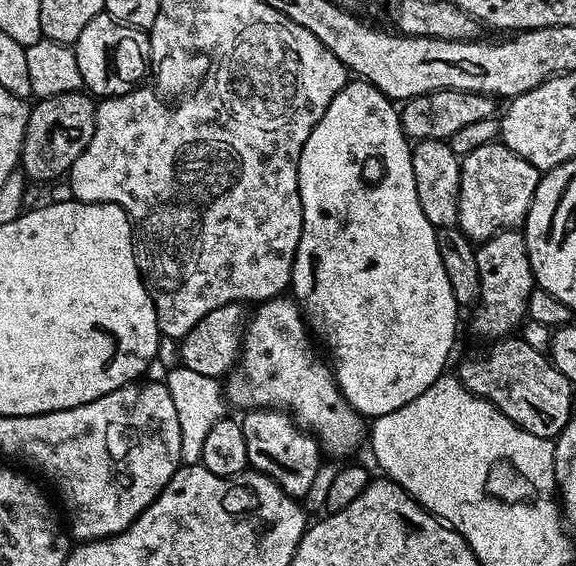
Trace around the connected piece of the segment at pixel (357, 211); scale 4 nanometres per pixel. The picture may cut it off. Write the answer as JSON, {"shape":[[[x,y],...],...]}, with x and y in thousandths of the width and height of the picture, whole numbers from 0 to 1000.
{"shape":[[[606,141],[594,161],[575,177],[573,187],[566,189],[559,210],[552,210],[545,231],[538,231],[538,246],[531,246],[524,260],[517,288],[517,330],[524,352],[524,415],[517,422],[517,443],[507,473],[503,511],[510,519],[510,530],[519,539],[536,583],[547,590],[552,602],[556,594],[557,611],[563,608],[569,615],[568,629],[573,633],[576,659],[608,719],[620,723],[634,740],[677,733],[677,726],[691,726],[691,719],[705,719],[705,712],[726,705],[726,698],[733,698],[733,691],[740,691],[773,657],[771,643],[776,641],[778,629],[785,624],[785,608],[792,602],[792,551],[795,551],[792,523],[781,507],[774,472],[767,472],[767,451],[760,451],[757,428],[760,406],[747,394],[747,387],[740,387],[722,336],[715,256],[701,237],[694,219],[694,200],[681,175],[656,161],[639,143]]]}

